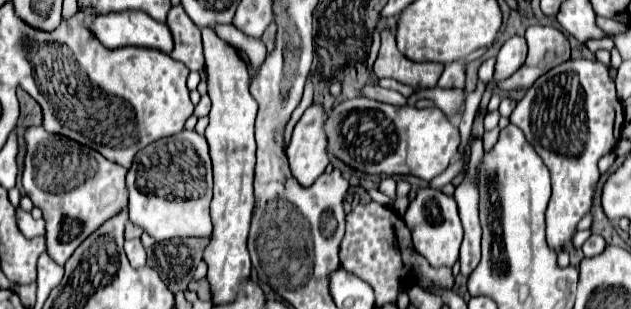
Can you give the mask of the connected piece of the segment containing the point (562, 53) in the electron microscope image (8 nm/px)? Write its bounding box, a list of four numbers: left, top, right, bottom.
[497,26,569,92]

